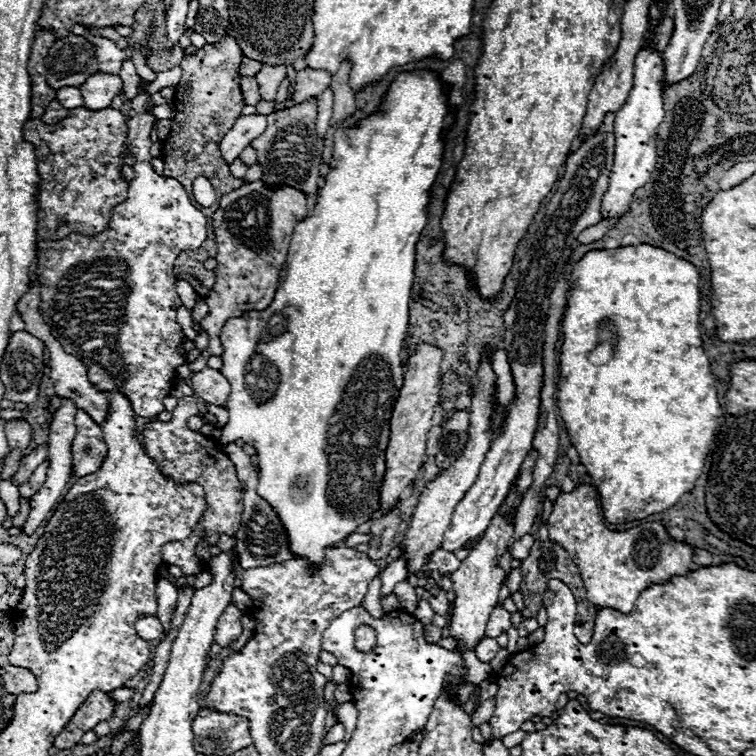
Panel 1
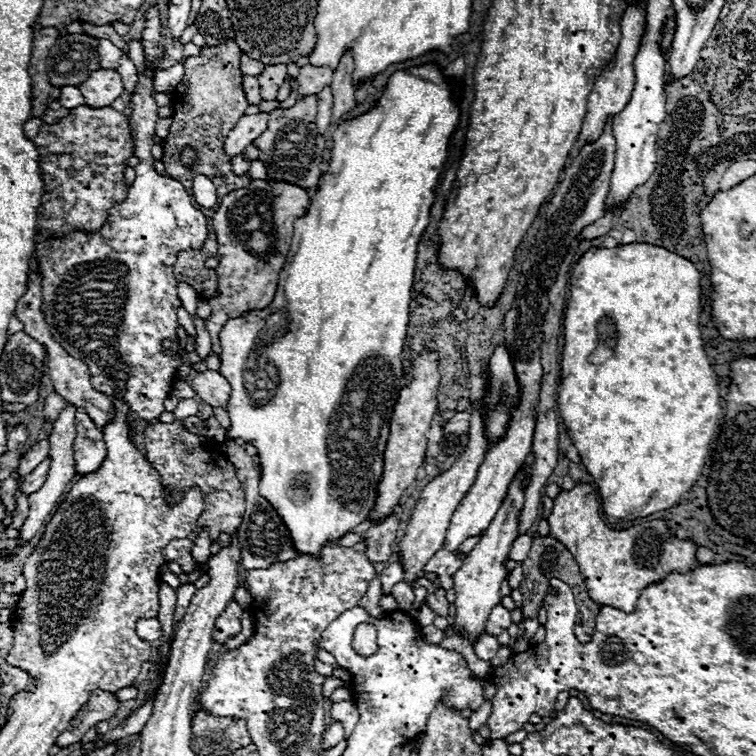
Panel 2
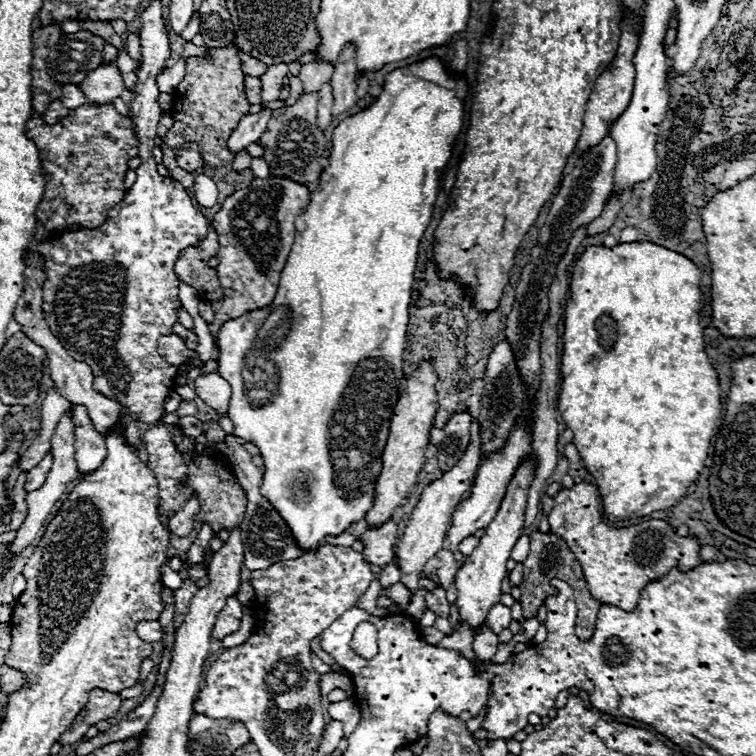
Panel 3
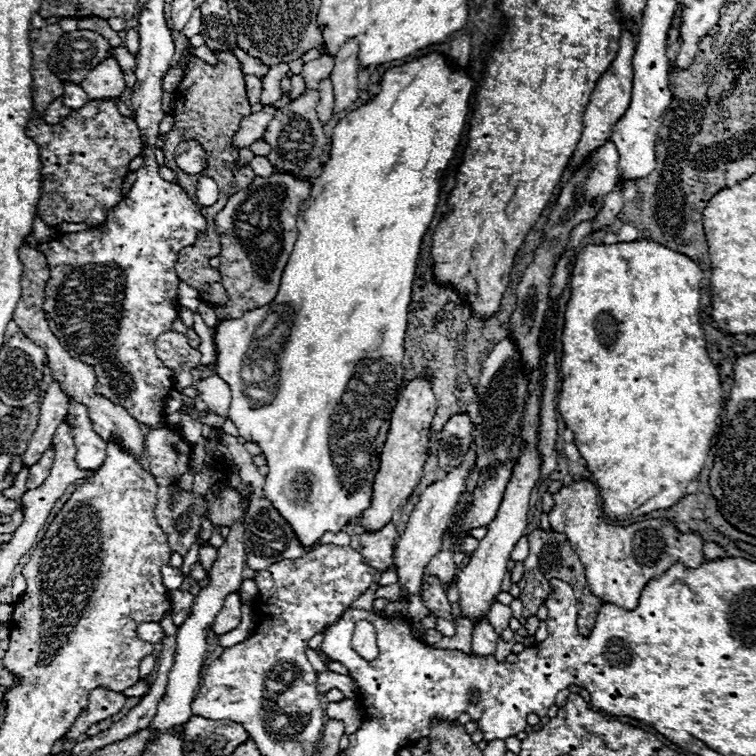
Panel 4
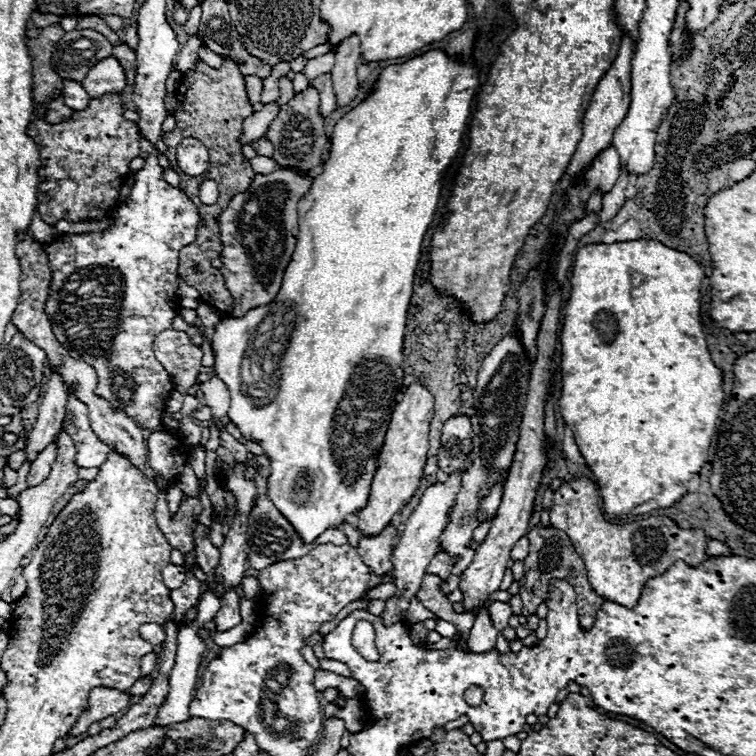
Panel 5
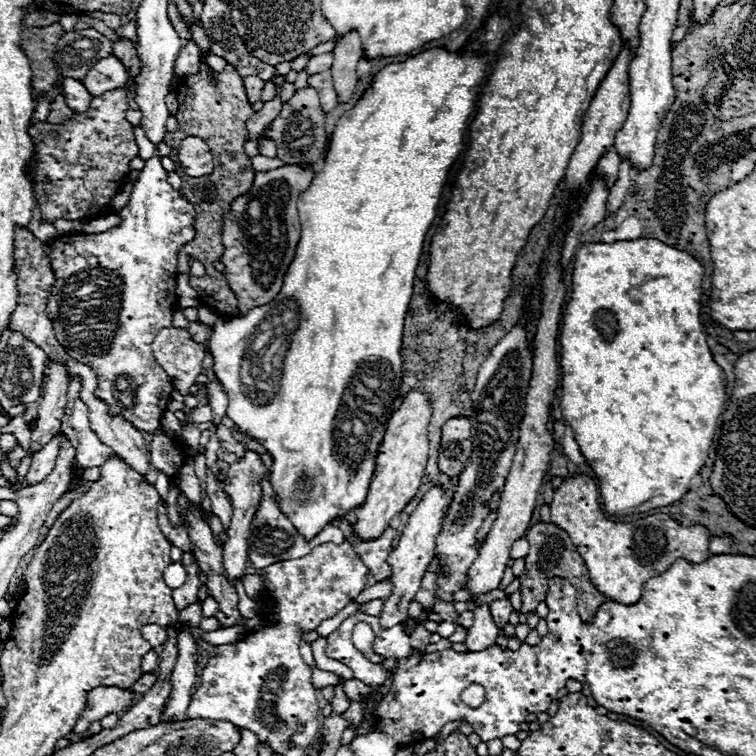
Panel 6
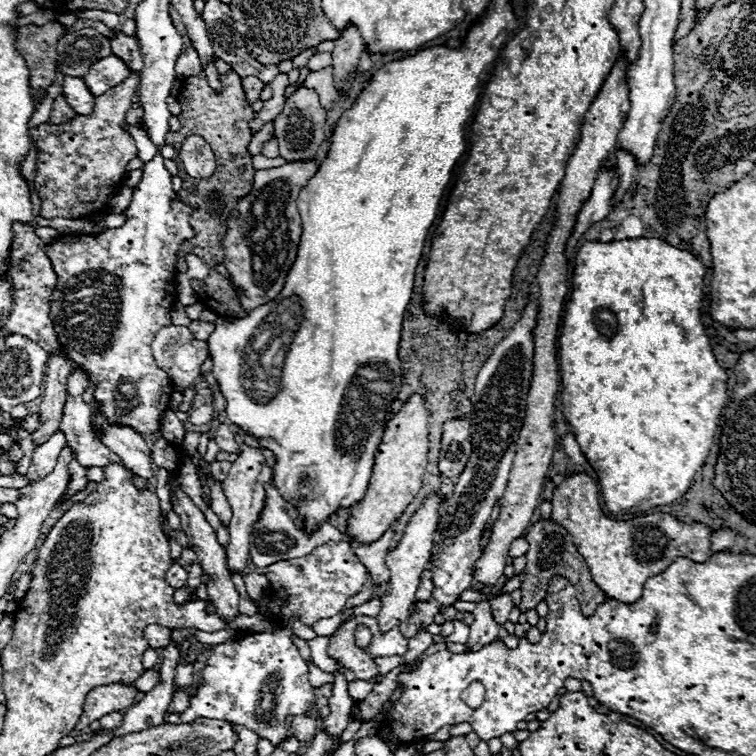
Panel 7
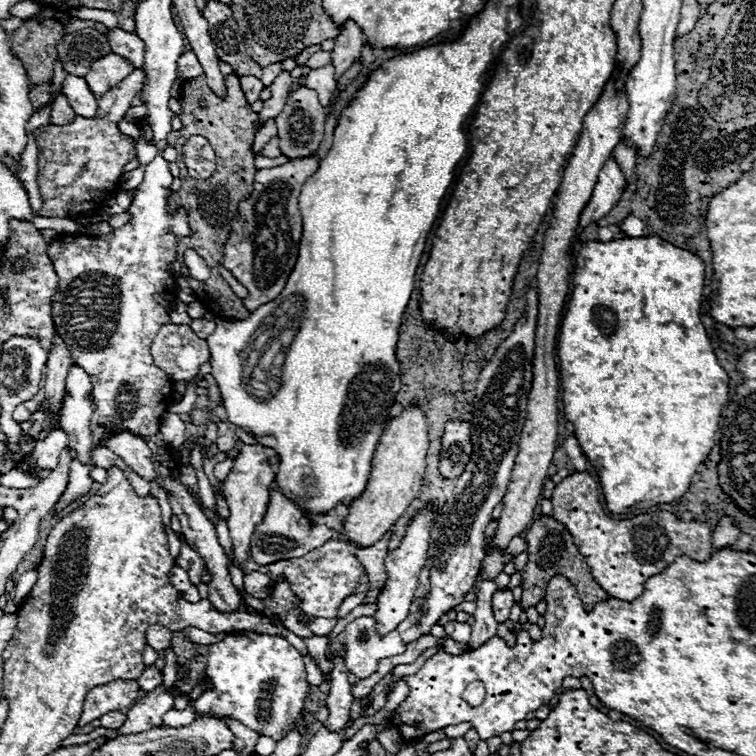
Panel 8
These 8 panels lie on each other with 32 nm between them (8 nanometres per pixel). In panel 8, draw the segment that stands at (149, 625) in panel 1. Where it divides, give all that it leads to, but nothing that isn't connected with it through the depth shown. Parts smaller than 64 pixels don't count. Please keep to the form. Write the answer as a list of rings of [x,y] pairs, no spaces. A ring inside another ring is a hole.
[[[154,624],[146,630],[146,642],[148,646],[152,646],[156,652],[164,652],[166,648],[172,646],[172,630],[170,632],[164,632],[168,630],[166,626],[160,626],[160,624]]]

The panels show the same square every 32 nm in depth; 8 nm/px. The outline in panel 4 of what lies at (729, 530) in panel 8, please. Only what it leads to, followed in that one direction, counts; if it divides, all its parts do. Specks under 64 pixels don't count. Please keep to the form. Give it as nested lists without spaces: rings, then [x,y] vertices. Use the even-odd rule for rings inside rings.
[[[706,542],[704,544],[704,556],[706,556],[706,560],[722,558],[722,556],[726,556],[726,550],[720,544],[716,544],[716,542]]]

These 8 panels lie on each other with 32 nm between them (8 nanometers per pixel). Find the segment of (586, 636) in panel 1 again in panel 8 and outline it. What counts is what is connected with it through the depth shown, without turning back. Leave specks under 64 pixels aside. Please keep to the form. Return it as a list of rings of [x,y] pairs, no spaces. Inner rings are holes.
[[[540,516],[538,520],[532,522],[532,526],[526,532],[526,544],[528,544],[528,564],[522,568],[522,584],[520,584],[522,586],[522,600],[520,600],[522,608],[536,606],[544,598],[550,578],[556,574],[566,576],[576,586],[578,594],[582,594],[582,602],[586,604],[586,610],[590,610],[594,604],[608,598],[606,590],[602,590],[602,586],[594,580],[584,556],[574,546],[572,536],[566,530],[566,526],[562,526],[552,516]]]

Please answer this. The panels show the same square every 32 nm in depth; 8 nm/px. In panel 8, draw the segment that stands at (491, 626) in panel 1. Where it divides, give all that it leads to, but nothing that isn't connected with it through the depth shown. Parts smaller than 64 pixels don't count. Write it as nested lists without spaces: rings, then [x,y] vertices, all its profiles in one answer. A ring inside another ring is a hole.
[[[498,588],[494,592],[494,598],[492,598],[492,610],[494,610],[494,618],[498,622],[506,622],[508,616],[510,616],[510,608],[514,604],[514,596],[512,596],[512,590],[508,588]]]

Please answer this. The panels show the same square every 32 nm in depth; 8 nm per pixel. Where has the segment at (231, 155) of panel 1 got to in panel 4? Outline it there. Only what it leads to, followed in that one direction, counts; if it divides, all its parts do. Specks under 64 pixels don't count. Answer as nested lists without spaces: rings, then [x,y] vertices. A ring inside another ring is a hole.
[[[264,106],[260,112],[254,112],[250,116],[246,116],[242,122],[240,122],[240,130],[238,134],[234,136],[234,144],[238,148],[244,148],[244,146],[250,146],[252,142],[260,140],[262,134],[266,132],[270,120],[276,116],[276,108],[274,106]]]

